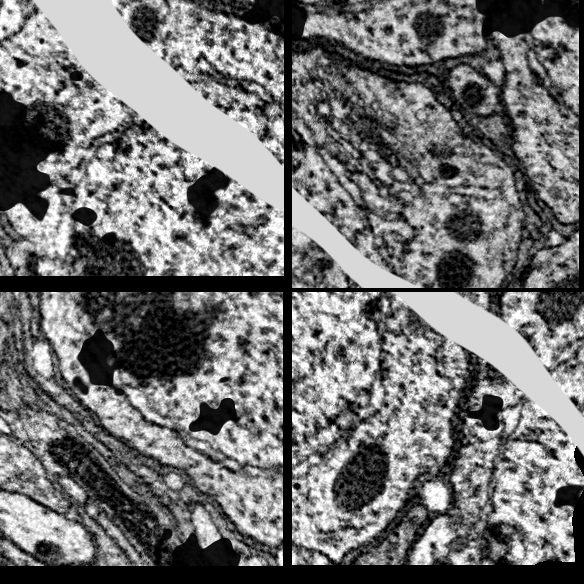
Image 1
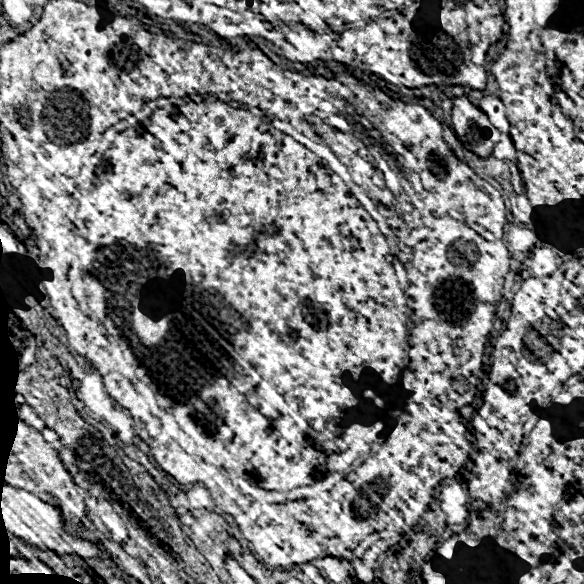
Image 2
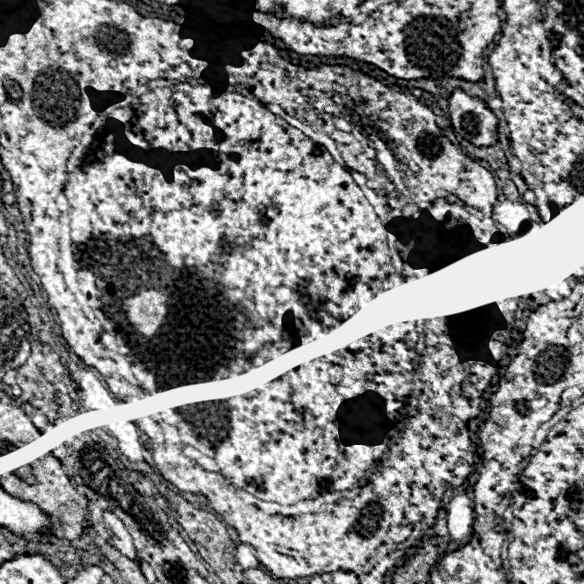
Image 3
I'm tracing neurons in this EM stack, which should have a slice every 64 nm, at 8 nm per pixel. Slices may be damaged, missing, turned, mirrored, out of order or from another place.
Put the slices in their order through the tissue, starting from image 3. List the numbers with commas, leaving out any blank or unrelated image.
3, 2, 1

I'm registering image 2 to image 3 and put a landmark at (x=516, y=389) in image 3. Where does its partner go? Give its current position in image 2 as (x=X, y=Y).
(x=508, y=371)

